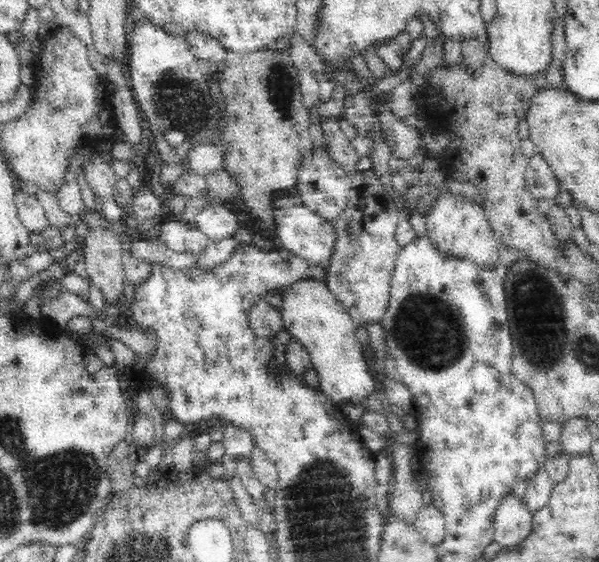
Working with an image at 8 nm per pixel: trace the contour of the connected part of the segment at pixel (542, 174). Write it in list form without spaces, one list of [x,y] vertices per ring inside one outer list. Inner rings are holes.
[[[540,154],[529,159],[525,179],[528,192],[537,199],[545,198],[552,202],[562,191],[558,177]]]

